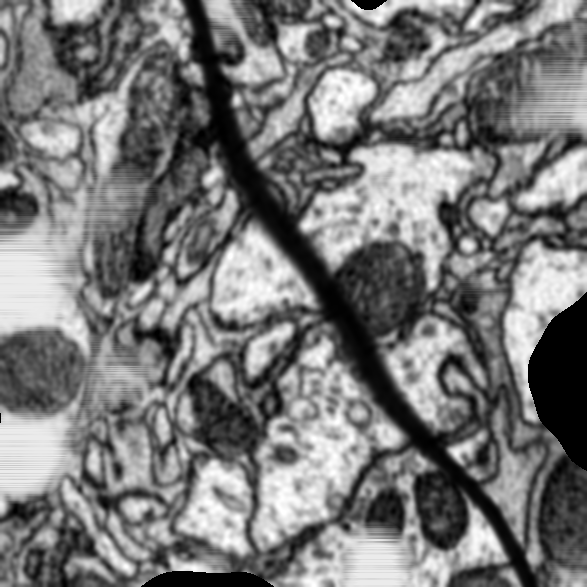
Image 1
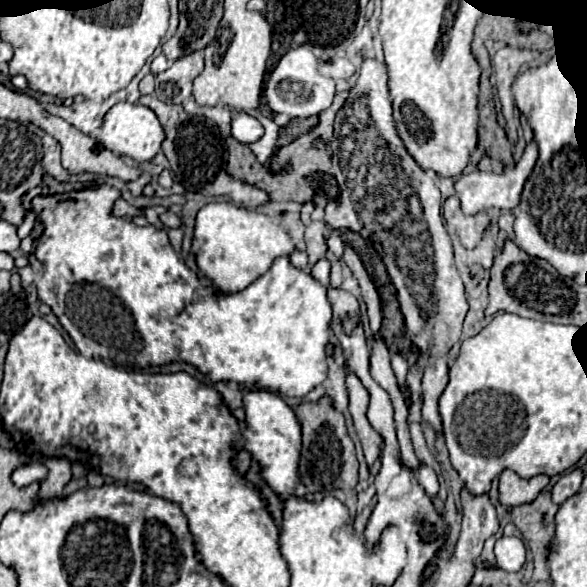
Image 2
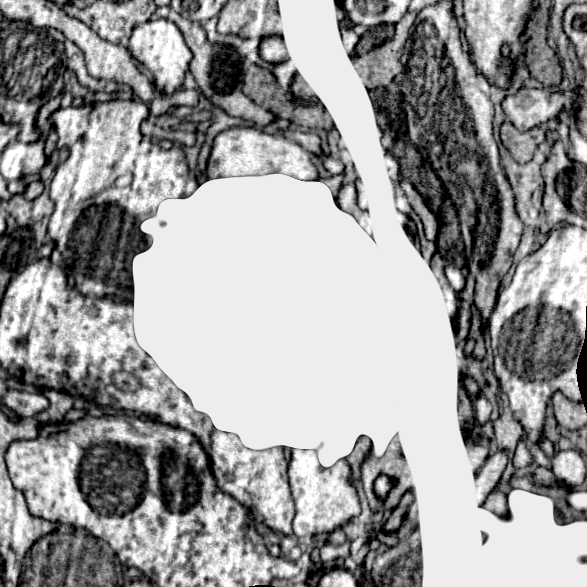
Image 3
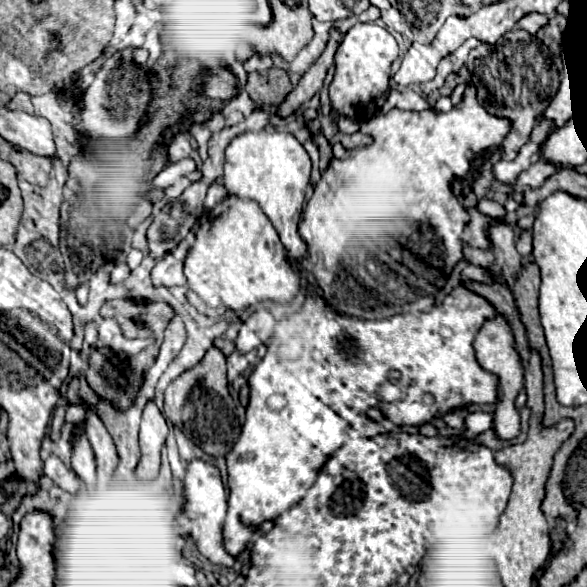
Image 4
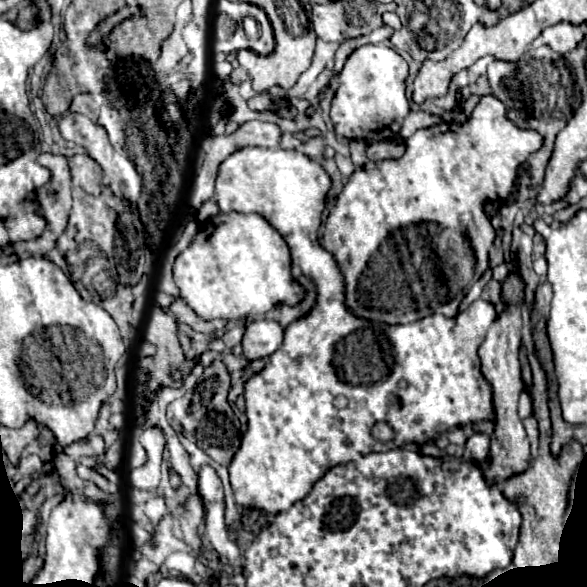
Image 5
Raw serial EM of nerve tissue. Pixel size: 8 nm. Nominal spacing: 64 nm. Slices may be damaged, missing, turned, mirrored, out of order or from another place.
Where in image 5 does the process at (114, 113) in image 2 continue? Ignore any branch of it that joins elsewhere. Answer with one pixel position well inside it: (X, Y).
(371, 103)

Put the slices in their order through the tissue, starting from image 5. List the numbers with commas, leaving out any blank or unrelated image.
5, 4, 1, 3, 2

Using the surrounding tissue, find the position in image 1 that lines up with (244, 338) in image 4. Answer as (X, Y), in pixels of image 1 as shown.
(258, 349)

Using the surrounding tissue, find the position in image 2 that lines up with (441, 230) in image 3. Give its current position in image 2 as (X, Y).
(387, 305)

